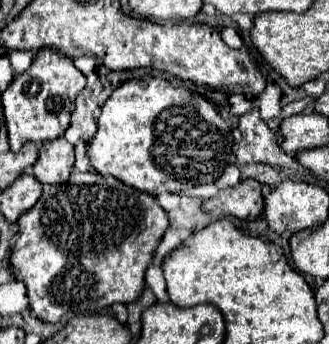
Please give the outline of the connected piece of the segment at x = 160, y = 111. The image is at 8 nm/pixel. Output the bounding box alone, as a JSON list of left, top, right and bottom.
[86,76,234,196]

